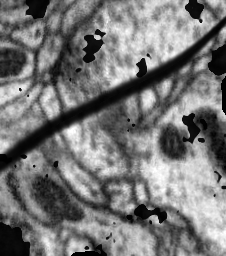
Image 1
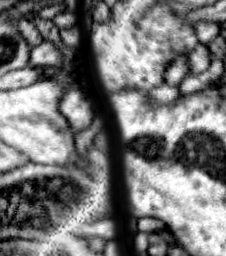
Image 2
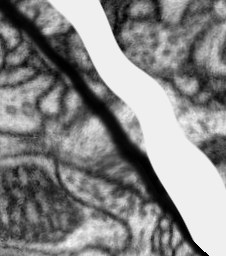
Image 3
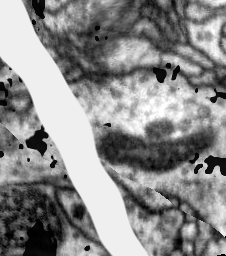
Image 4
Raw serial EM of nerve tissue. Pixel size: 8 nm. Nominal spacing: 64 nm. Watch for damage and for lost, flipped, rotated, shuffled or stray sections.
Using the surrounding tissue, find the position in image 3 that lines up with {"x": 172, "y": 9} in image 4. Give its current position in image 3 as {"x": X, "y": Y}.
{"x": 171, "y": 19}

